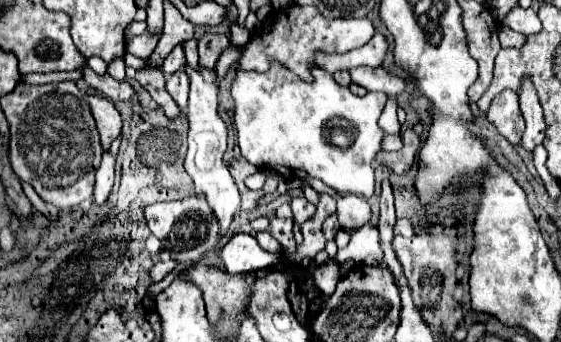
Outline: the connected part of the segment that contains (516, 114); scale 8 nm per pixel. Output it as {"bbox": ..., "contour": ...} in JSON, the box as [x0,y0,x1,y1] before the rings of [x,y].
{"bbox":[488,91,524,145],"contour":[[[502,91],[488,111],[488,121],[496,125],[500,135],[512,145],[518,145],[524,133],[524,119],[518,107],[518,95],[514,91]]]}

